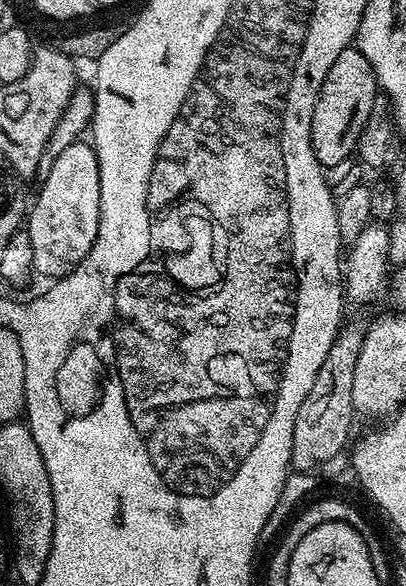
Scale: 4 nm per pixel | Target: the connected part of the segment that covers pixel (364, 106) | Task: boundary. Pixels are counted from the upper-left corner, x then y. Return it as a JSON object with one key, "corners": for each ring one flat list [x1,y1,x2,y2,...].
{"corners":[[355,46,341,50,333,66,329,66,325,82,321,82,311,119,313,154,324,169,328,170,339,162,352,159,358,138,368,127,367,119,375,108,375,96,377,97,377,85,373,66,369,66,369,58,365,58,365,54,361,54]]}

